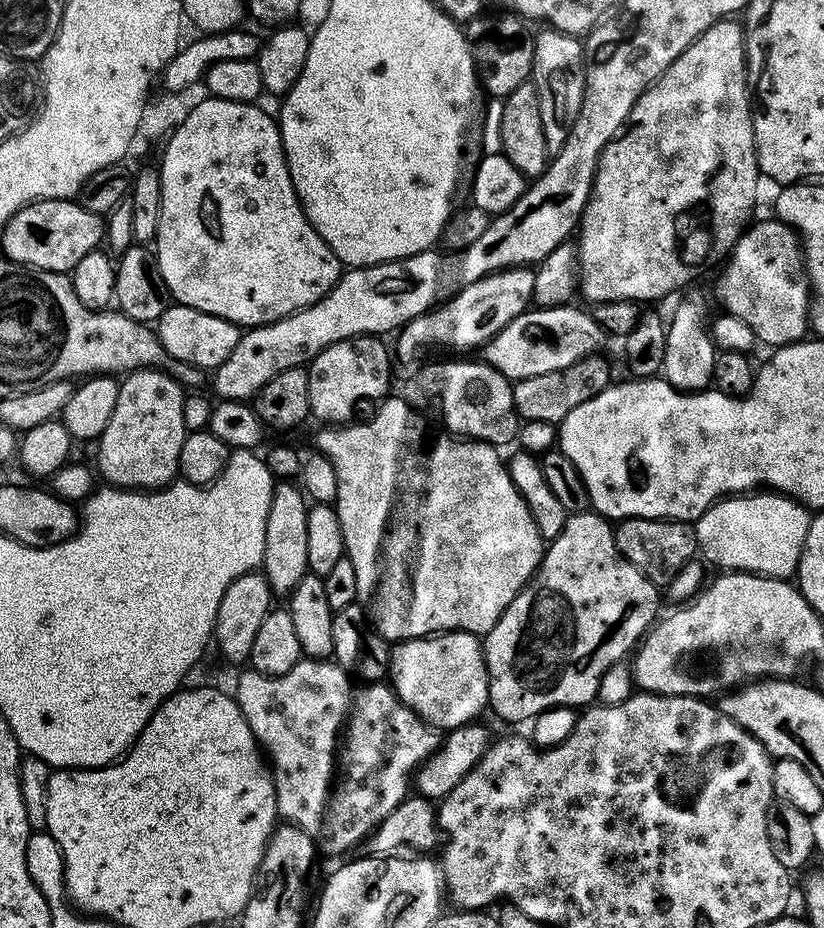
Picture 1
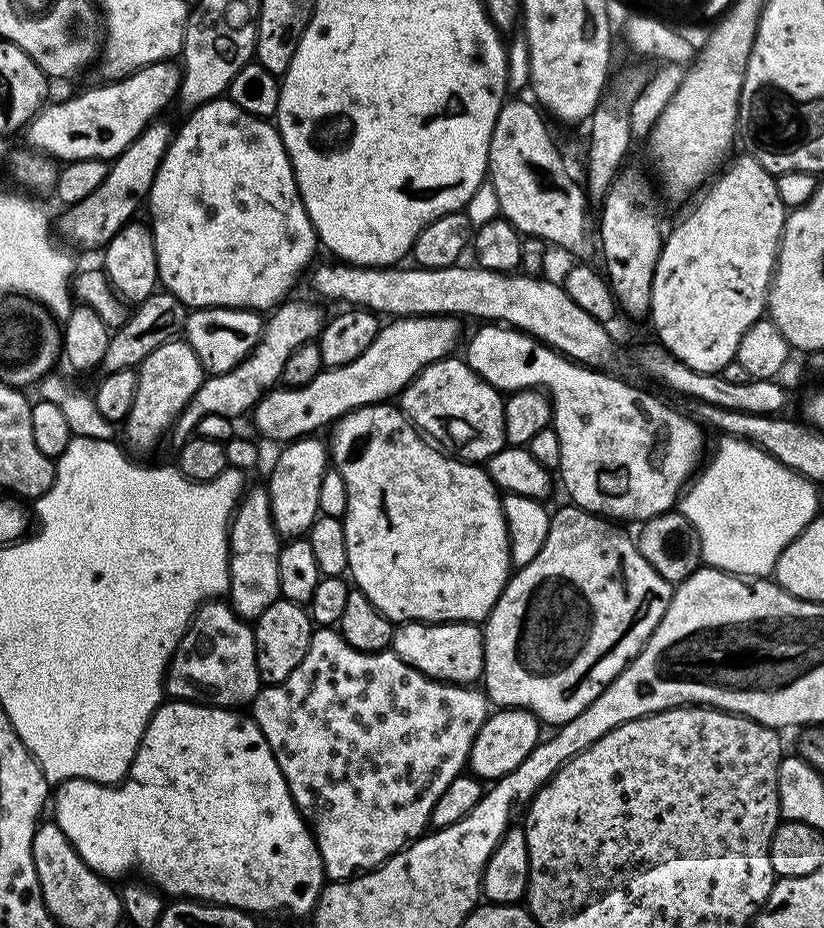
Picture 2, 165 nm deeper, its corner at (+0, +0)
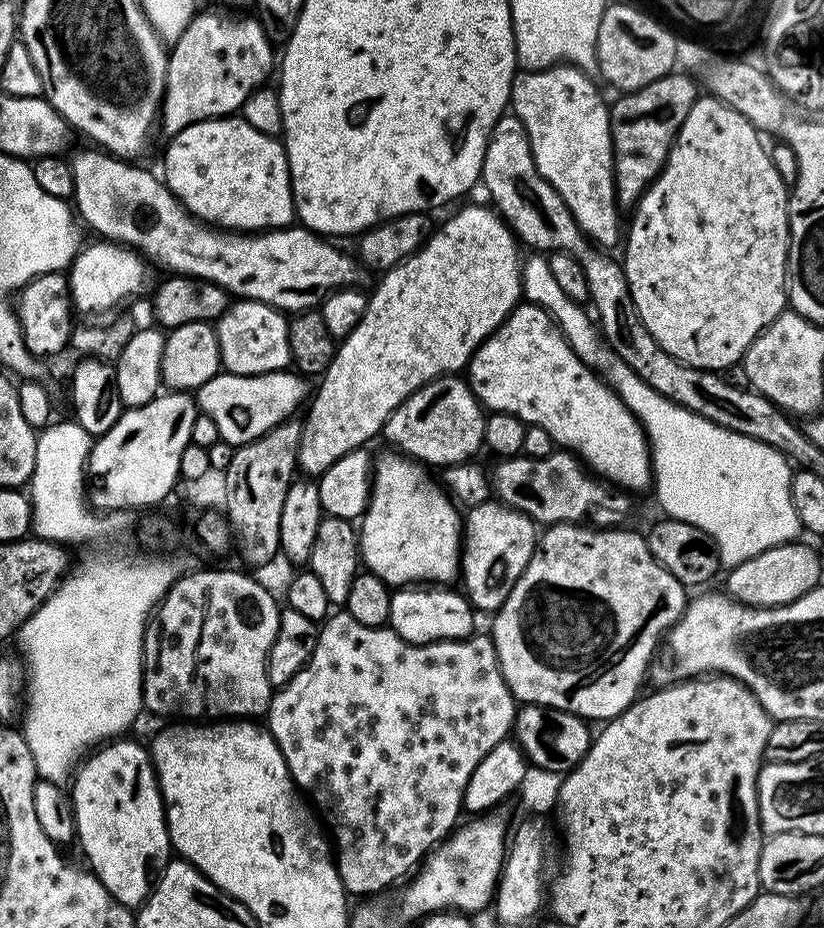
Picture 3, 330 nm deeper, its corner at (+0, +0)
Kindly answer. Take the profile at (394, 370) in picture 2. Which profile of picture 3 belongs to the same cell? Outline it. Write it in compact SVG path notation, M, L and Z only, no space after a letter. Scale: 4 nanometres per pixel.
M221 371L210 382L195 389L197 409L208 416L217 427L219 439L225 444L253 444L285 420L291 420L305 403L304 384L295 371L267 372L261 376L235 376Z

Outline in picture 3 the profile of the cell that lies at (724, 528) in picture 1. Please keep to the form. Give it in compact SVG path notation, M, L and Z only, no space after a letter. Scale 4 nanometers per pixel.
M525 255L520 265L523 299L548 313L574 354L611 387L644 425L652 453L656 500L664 511L661 513L673 520L690 522L690 526L698 526L698 530L706 530L716 543L721 565L728 570L779 544L793 543L802 529L790 498L793 469L785 456L769 444L720 428L698 414L687 412L642 382L642 378L618 358L614 349L604 343L593 317L588 317L581 305L566 298L550 271L548 256L528 255L532 256Z

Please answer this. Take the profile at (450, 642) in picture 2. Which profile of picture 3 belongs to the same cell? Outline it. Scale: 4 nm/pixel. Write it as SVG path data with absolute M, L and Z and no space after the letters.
M404 586L392 592L388 624L407 644L437 644L440 640L467 640L473 635L474 609L459 591L451 592L448 586Z

